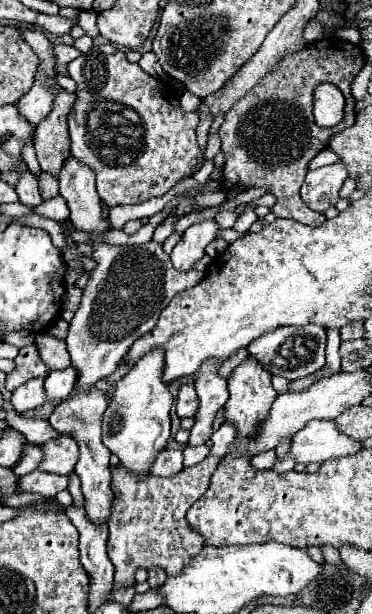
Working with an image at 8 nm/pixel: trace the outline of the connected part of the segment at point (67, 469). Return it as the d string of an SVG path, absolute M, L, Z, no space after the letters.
M59 435L55 439L49 439L47 443L41 445L41 449L43 449L43 459L39 463L41 471L55 475L67 475L73 471L79 457L79 449L69 435Z

